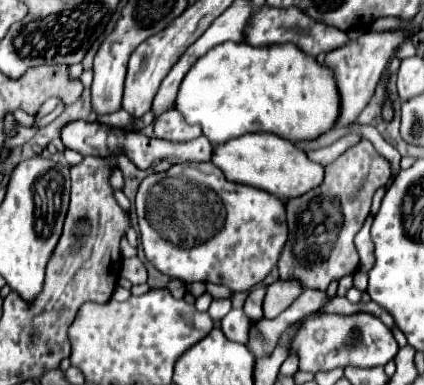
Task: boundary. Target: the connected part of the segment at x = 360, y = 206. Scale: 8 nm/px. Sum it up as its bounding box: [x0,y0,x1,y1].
[277,139,389,289]

